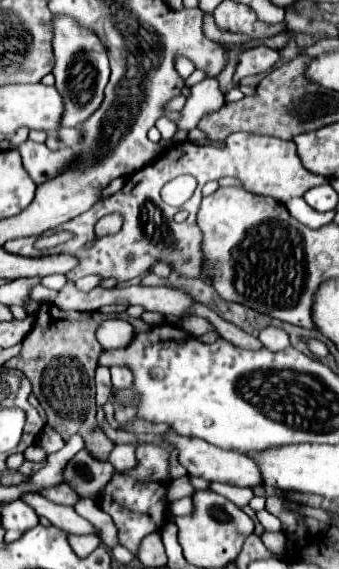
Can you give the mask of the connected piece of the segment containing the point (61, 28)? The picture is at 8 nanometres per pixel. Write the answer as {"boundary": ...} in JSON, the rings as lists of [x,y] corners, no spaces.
{"boundary":[[[53,16],[53,54],[55,54],[55,86],[65,100],[65,112],[61,126],[79,126],[83,124],[103,102],[103,90],[109,80],[109,60],[107,50],[89,28],[81,28],[71,16]]]}

